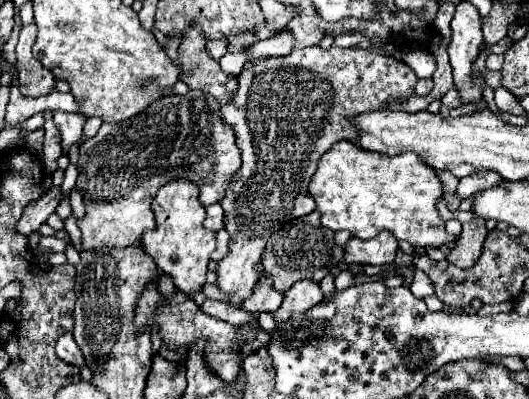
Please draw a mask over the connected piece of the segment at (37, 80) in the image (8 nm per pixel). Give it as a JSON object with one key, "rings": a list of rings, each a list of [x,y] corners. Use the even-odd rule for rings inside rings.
{"rings":[[[35,22],[21,28],[19,42],[17,42],[17,70],[19,70],[19,90],[23,96],[39,96],[53,92],[55,78],[33,58],[33,42],[37,40],[37,26]]]}

